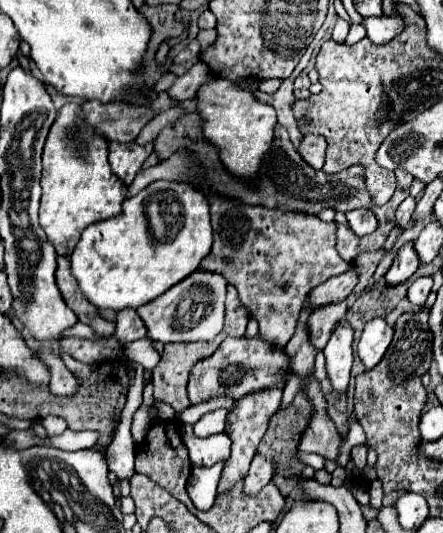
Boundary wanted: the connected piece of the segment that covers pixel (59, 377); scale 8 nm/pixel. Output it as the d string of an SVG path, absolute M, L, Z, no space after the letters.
M39 351L39 357L47 363L47 367L51 369L51 383L49 389L55 395L63 395L63 397L71 397L73 393L79 391L79 379L75 379L75 375L65 367L63 359L57 353L45 353Z

